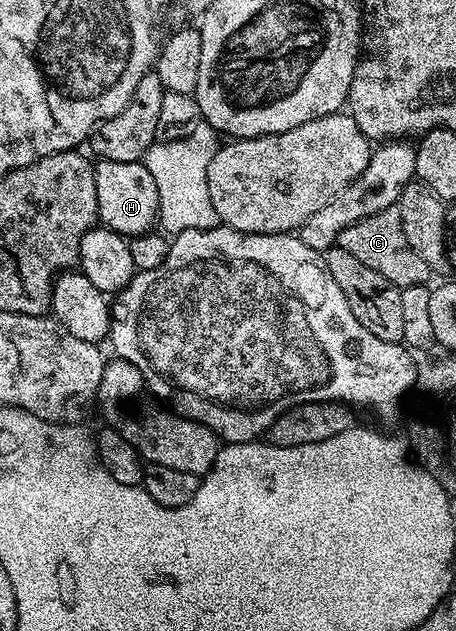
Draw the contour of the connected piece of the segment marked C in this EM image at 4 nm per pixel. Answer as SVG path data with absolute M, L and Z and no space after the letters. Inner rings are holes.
M399 206L382 209L382 213L374 213L374 217L366 217L346 229L342 229L339 250L344 250L353 263L367 265L386 277L397 289L410 285L425 285L429 282L430 269L418 253L414 253L410 241L406 241L406 233L402 233L402 217Z

